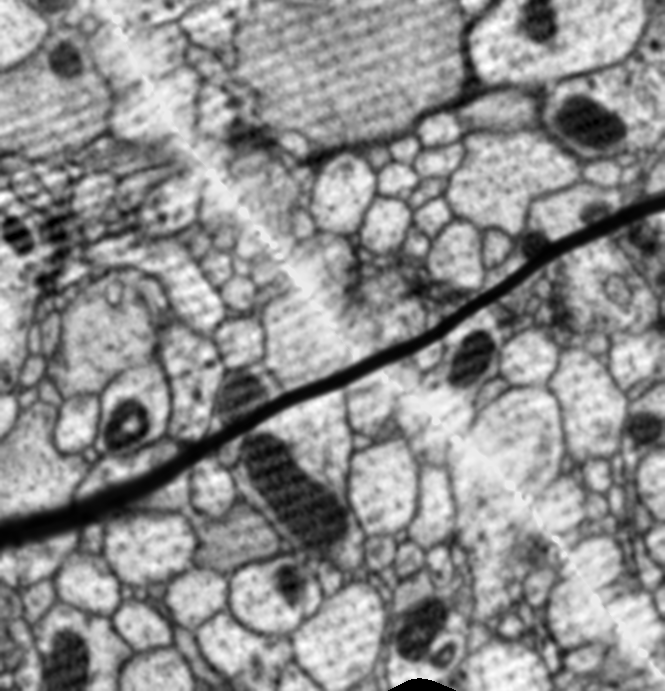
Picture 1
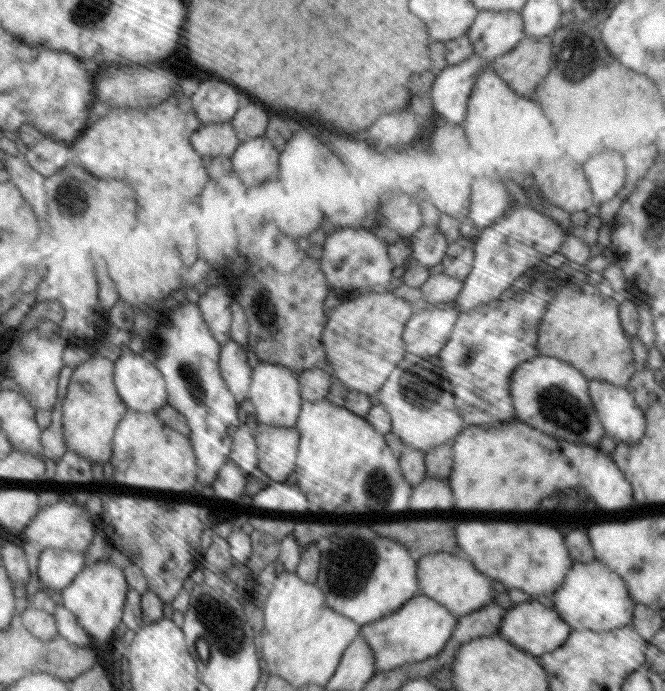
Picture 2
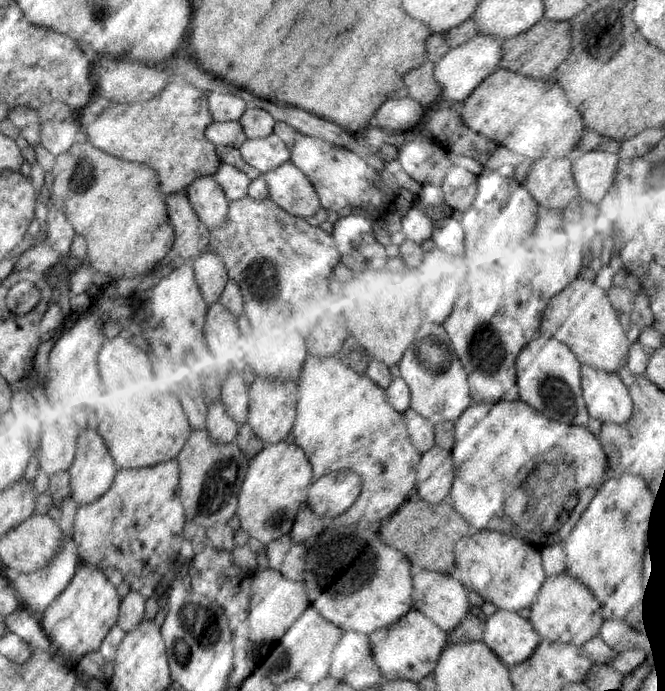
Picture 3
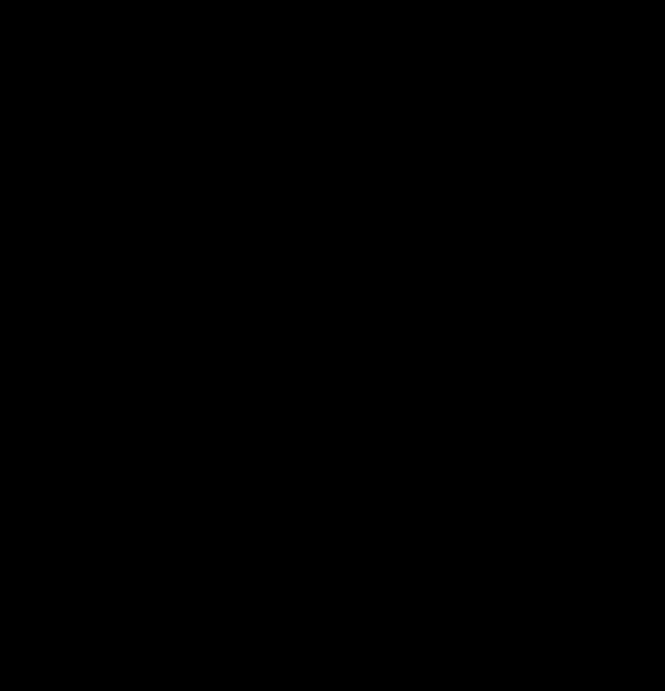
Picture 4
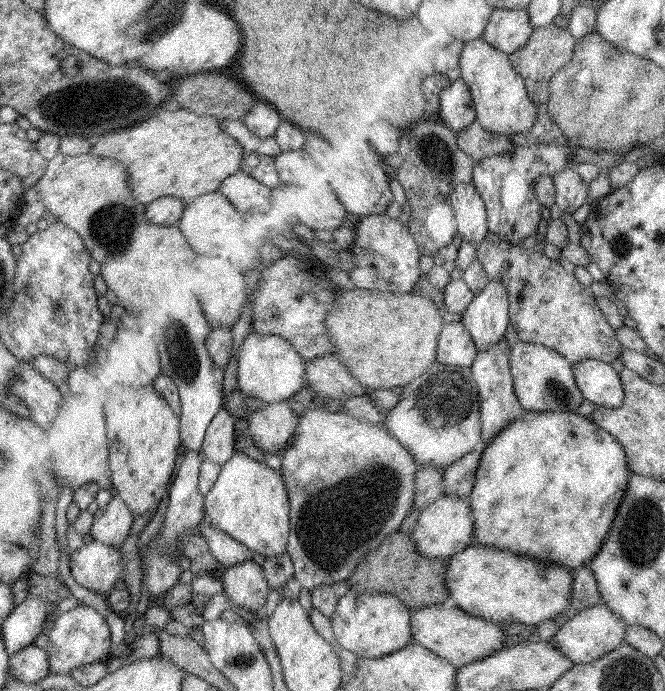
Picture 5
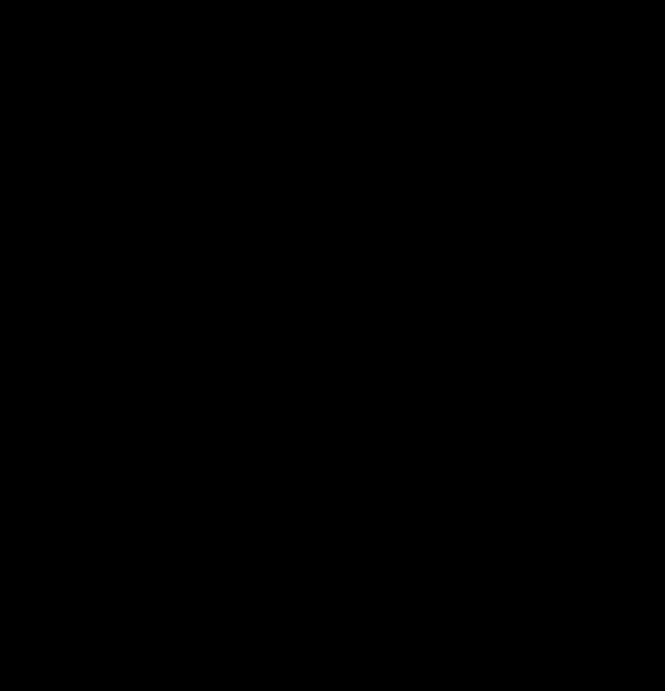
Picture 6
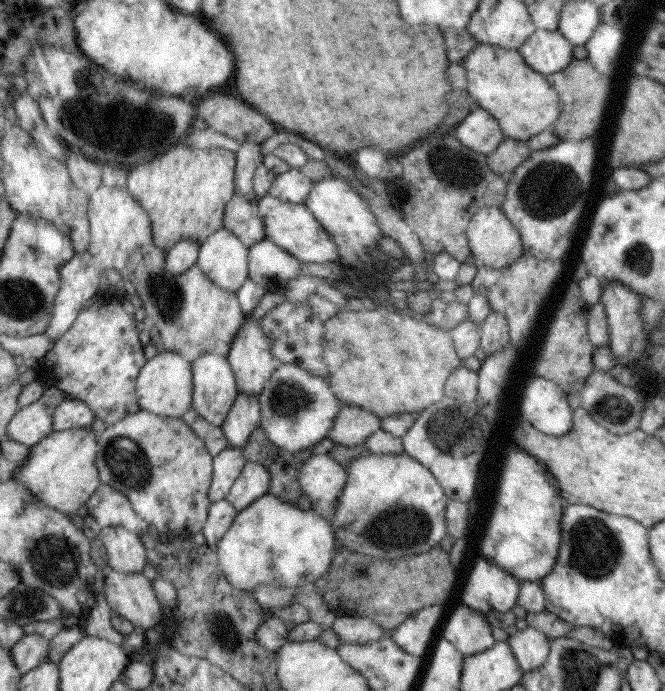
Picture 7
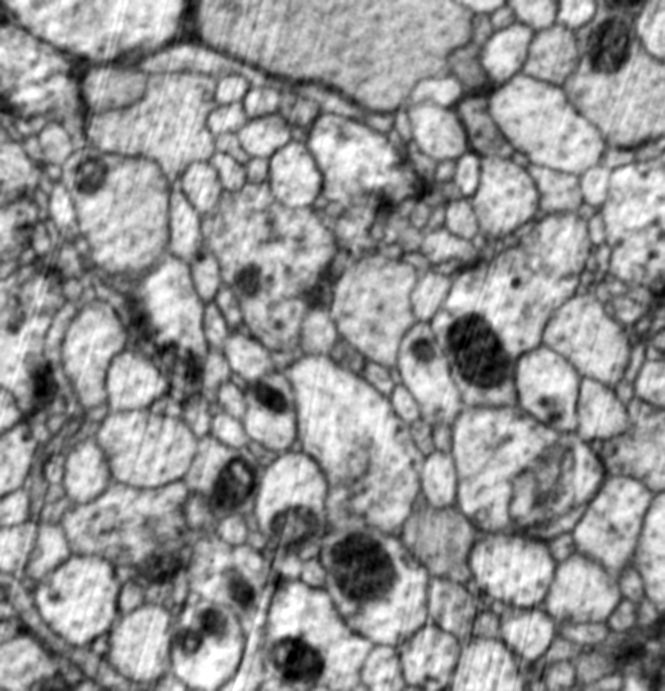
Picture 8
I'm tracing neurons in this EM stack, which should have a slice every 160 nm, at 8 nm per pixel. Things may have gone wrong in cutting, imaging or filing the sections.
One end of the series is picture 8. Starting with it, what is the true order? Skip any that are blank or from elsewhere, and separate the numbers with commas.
8, 3, 2, 1, 5, 7

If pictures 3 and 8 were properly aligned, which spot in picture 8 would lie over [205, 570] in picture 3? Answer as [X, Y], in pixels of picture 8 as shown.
[221, 576]

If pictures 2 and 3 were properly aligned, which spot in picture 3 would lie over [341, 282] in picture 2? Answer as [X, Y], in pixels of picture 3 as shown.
[344, 260]

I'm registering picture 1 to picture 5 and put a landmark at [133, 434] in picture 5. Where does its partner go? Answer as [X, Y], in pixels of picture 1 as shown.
[534, 426]

